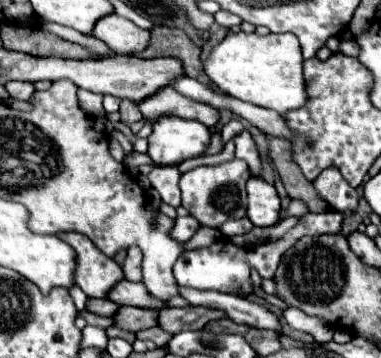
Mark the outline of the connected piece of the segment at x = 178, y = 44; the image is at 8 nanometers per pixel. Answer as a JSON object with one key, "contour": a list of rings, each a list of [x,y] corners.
{"contour":[[[154,26],[150,46],[138,54],[138,58],[160,58],[160,56],[174,56],[184,62],[184,72],[190,78],[200,80],[202,84],[210,84],[206,72],[202,72],[200,60],[202,48],[196,46],[182,30],[168,28],[168,26]]]}

